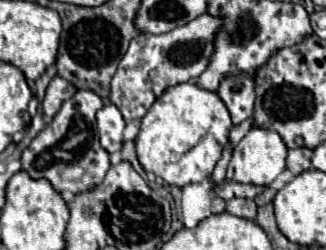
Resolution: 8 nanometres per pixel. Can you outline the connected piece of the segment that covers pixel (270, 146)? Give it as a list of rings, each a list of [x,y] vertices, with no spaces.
[[[250,128],[250,132],[234,146],[232,160],[228,164],[228,180],[254,186],[270,186],[286,170],[286,144],[274,130]]]

